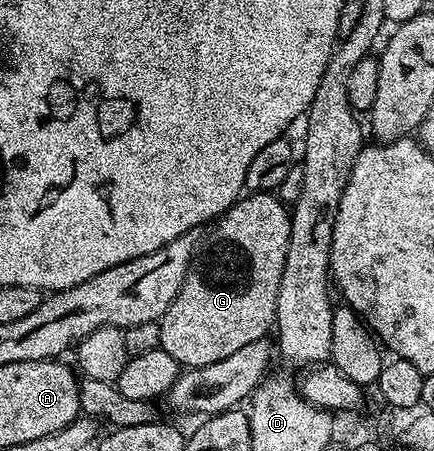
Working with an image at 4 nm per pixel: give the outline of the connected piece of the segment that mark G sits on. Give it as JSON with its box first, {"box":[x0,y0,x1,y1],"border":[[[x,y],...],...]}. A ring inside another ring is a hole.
{"box":[160,193,291,369],"border":[[[250,193],[235,201],[213,222],[214,230],[207,241],[205,238],[204,252],[191,264],[176,299],[160,322],[160,348],[168,351],[179,366],[195,369],[208,363],[220,363],[220,359],[228,359],[228,355],[240,351],[247,343],[266,337],[269,329],[271,332],[280,275],[284,275],[284,259],[288,255],[290,215],[291,210],[274,193]]]}

